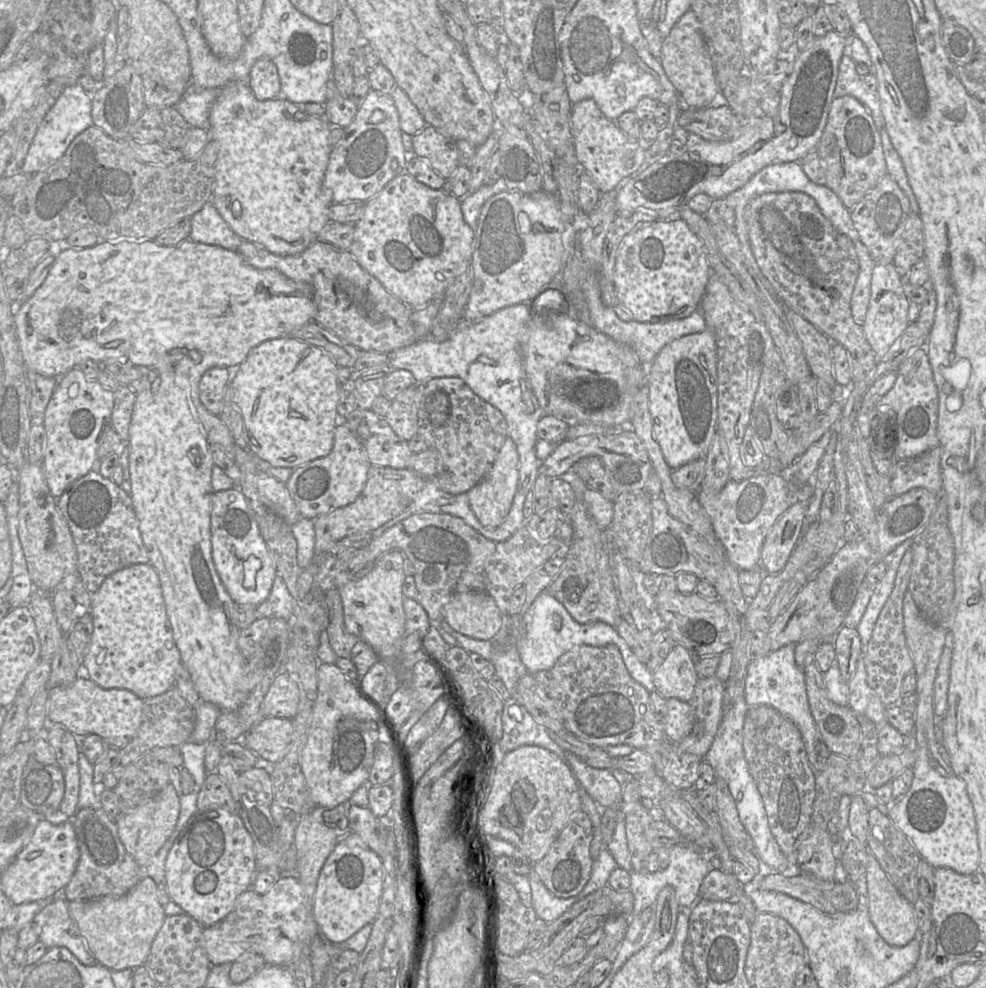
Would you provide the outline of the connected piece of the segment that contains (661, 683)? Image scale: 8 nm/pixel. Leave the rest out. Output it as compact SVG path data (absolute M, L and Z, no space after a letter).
M675 644L665 660L652 672L655 690L665 699L678 698L690 702L699 677L695 670L694 655L681 644Z

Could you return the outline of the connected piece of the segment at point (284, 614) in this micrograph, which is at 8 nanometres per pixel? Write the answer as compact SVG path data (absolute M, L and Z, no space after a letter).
M277 574L274 578L268 600L256 606L256 618L276 617L288 619L293 613L294 599L284 579Z

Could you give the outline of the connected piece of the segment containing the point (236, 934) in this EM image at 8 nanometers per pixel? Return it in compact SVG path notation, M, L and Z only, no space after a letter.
M296 872L281 874L264 894L259 894L253 889L244 891L237 898L234 908L225 918L212 926L204 927L202 933L204 948L211 966L234 963L245 953L257 953L263 956L266 965L286 967L290 967L297 961L302 948L310 945L311 940L317 934L319 934L319 928L314 920L312 907Z

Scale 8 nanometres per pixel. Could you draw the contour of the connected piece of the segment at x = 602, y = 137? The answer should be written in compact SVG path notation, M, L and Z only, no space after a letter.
M592 99L574 103L571 108L571 134L578 162L587 171L601 194L617 189L645 165L646 144L629 138L615 123L606 118Z

